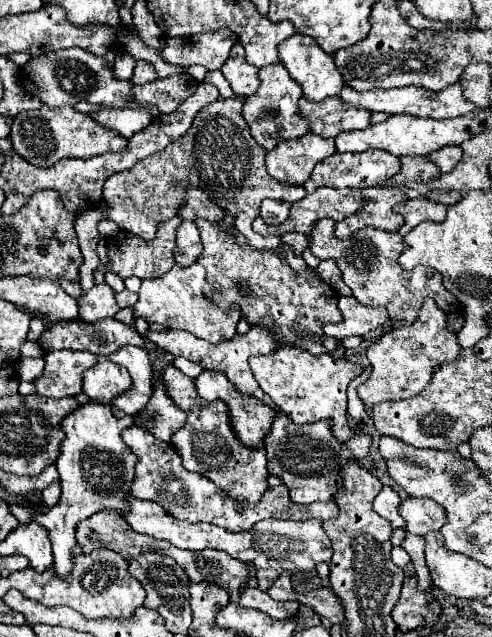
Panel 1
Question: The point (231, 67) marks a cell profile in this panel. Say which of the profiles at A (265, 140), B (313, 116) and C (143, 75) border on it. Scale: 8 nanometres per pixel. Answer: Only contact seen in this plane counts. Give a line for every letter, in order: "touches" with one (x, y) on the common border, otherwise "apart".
A: touches (258, 87)
B: apart
C: apart

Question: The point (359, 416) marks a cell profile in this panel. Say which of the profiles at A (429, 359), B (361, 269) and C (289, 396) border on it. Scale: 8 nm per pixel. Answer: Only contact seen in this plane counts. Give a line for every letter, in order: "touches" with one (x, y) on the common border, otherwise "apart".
A: touches (361, 384)
B: apart
C: touches (347, 388)

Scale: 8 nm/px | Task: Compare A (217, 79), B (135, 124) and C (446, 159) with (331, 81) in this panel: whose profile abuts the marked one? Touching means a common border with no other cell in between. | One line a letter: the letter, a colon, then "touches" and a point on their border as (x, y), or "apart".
A: apart
B: apart
C: apart

